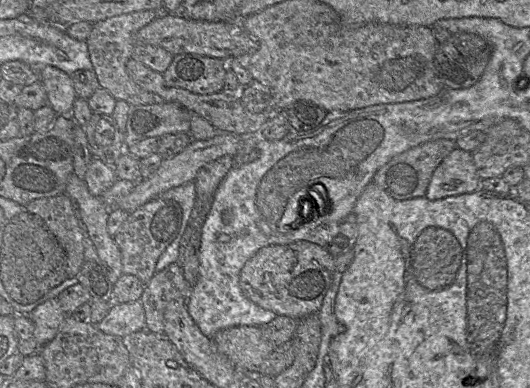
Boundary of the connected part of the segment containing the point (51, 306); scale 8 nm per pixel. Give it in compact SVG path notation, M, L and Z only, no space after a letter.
M57 298L45 301L30 313L34 337L40 347L54 339L66 316Z

